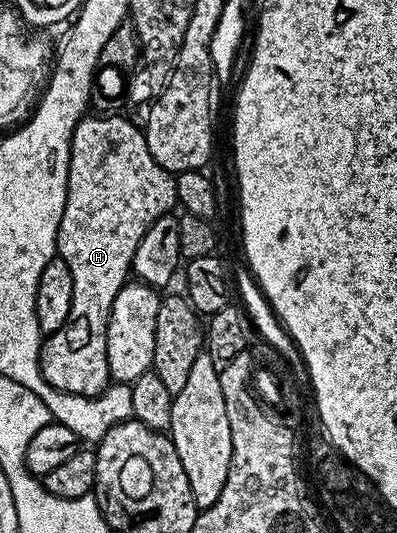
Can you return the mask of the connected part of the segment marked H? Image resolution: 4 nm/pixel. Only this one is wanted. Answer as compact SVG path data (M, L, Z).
M100 113L97 119L81 118L72 134L72 156L68 166L68 192L62 209L62 221L56 234L58 258L66 261L74 281L74 297L70 301L70 317L40 345L42 377L56 390L71 395L103 396L110 386L106 333L114 297L130 275L132 258L138 241L158 217L169 214L177 206L176 181L173 172L162 169L148 148L147 134L120 113Z

